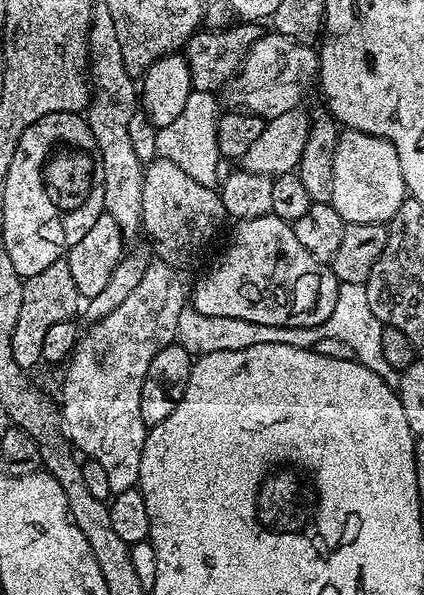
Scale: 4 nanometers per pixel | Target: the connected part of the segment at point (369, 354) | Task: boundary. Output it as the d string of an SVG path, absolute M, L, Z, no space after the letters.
M340 284L339 298L335 300L334 311L331 312L330 318L322 324L314 327L280 327L273 325L256 324L248 322L248 337L252 337L252 346L258 343L282 343L290 347L299 349L315 348L322 339L341 340L354 351L356 360L360 365L373 371L378 375L387 386L394 390L399 390L401 383L401 372L392 367L386 358L383 357L382 350L382 331L385 326L370 308L370 301L366 299L365 287L360 284Z

